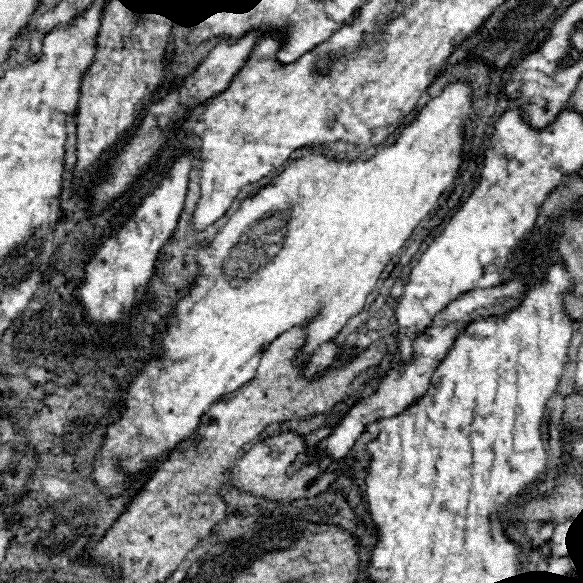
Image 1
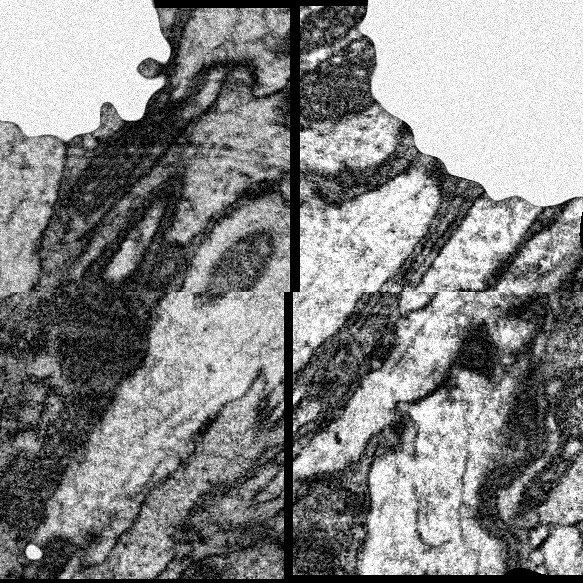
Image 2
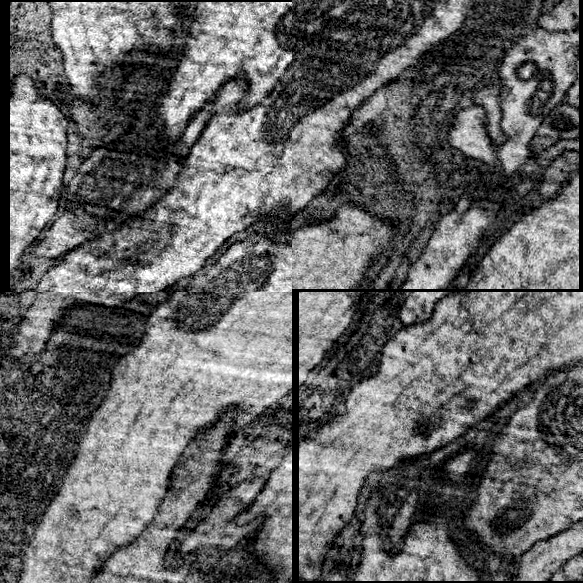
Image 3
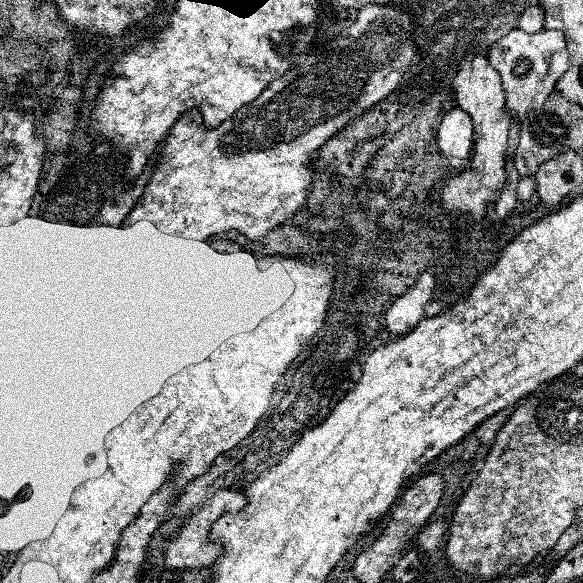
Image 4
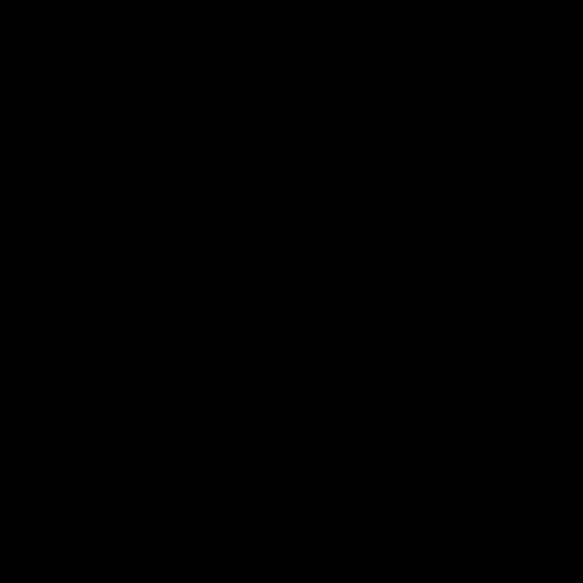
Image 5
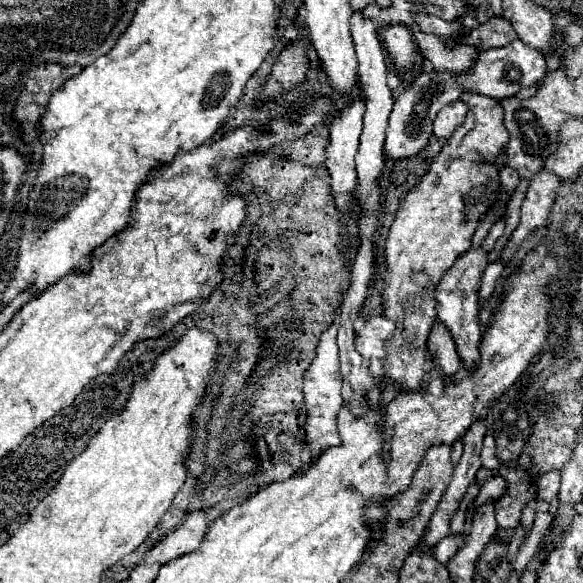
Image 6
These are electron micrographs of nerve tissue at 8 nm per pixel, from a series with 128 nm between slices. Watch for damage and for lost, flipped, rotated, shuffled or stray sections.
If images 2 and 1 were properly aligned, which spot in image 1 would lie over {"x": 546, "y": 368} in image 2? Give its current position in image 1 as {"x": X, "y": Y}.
{"x": 542, "y": 379}

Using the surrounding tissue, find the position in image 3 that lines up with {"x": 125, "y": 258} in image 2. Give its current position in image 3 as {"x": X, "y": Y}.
{"x": 135, "y": 256}

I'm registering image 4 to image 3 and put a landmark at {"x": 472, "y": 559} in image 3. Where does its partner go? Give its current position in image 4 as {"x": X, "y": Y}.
{"x": 471, "y": 561}

